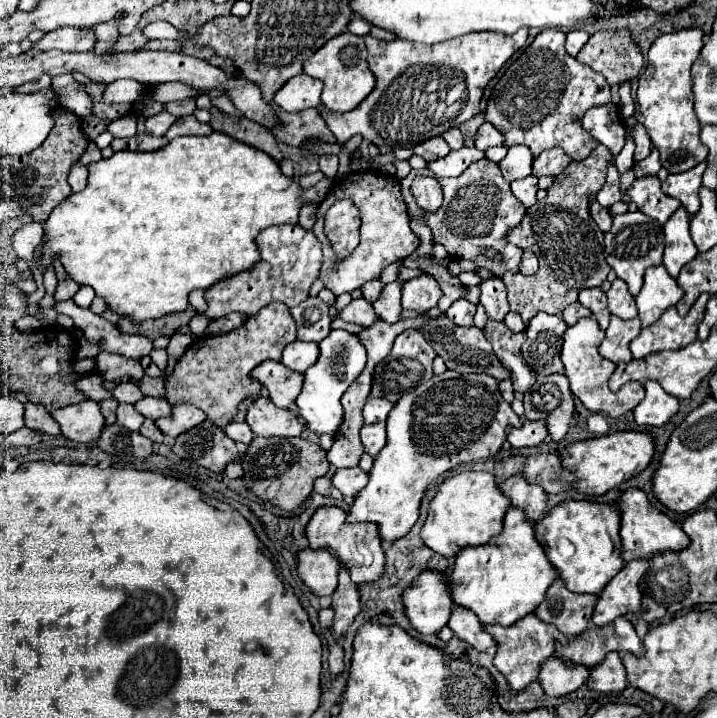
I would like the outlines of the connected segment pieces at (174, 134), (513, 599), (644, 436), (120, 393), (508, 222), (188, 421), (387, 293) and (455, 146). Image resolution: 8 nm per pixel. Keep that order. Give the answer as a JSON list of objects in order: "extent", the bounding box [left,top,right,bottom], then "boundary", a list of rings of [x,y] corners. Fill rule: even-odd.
[{"extent":[164,116,212,140],"boundary":[[[184,116],[184,118],[178,118],[168,128],[168,132],[164,136],[168,140],[172,140],[172,138],[178,138],[178,136],[208,136],[210,132],[212,132],[212,126],[210,124],[198,122],[194,116]]]},{"extent":[448,510,560,626],"boundary":[[[508,510],[504,530],[487,544],[467,546],[460,551],[448,578],[454,604],[472,610],[482,624],[510,626],[544,602],[548,586],[560,578],[560,574],[550,566],[542,544],[536,540],[534,524],[530,524],[520,510]]]},{"extent":[562,432,654,496],"boundary":[[[614,432],[608,436],[588,438],[582,442],[574,442],[566,446],[562,452],[562,464],[566,468],[572,468],[576,474],[574,488],[588,494],[588,496],[600,496],[606,494],[612,488],[618,488],[622,482],[626,482],[628,476],[634,476],[648,468],[648,464],[654,458],[654,438],[650,432]]]},{"extent":[112,382,144,404],"boundary":[[[120,382],[114,390],[112,390],[114,398],[118,402],[128,402],[128,404],[136,404],[144,394],[140,392],[140,388],[134,382]]]},{"extent":[400,158,526,278],"boundary":[[[482,158],[474,164],[470,164],[456,178],[440,178],[436,174],[430,174],[440,182],[440,186],[444,190],[444,204],[440,210],[436,210],[432,214],[422,212],[410,194],[410,184],[416,176],[420,176],[420,170],[412,170],[406,178],[402,178],[402,182],[400,182],[402,196],[404,196],[404,202],[408,206],[410,218],[422,218],[430,226],[432,238],[436,244],[440,242],[452,258],[472,260],[478,266],[488,268],[494,276],[502,278],[506,272],[514,272],[514,274],[520,272],[520,262],[522,262],[524,252],[518,246],[512,246],[510,242],[506,242],[506,234],[510,232],[510,228],[520,224],[520,220],[526,214],[526,208],[520,206],[520,202],[516,202],[516,196],[512,194],[510,184],[500,174],[500,166],[496,162]],[[484,246],[498,250],[506,262],[504,264],[490,262],[486,256],[480,254],[480,248],[484,248]]]},{"extent":[156,404,206,436],"boundary":[[[180,404],[180,406],[174,406],[172,414],[168,418],[160,418],[156,420],[156,426],[166,434],[166,436],[180,436],[182,432],[194,428],[196,424],[204,422],[206,420],[206,414],[202,410],[196,410],[194,406],[190,404]]]},{"extent":[372,280,404,324],"boundary":[[[400,280],[386,284],[384,292],[380,294],[380,298],[372,304],[374,310],[376,310],[376,314],[378,314],[382,320],[390,322],[390,324],[398,320],[398,314],[400,314],[400,310],[402,310],[402,306],[400,306],[400,297],[403,284],[404,281]]]},{"extent":[442,128,464,150],"boundary":[[[452,128],[452,130],[446,130],[446,132],[442,134],[442,138],[448,142],[448,146],[450,146],[452,150],[460,150],[460,148],[464,146],[464,136],[462,136],[460,128]]]}]

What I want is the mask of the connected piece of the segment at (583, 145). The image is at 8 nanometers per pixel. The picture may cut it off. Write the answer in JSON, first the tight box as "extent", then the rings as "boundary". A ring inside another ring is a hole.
{"extent":[486,30,610,160],"boundary":[[[542,30],[498,80],[488,100],[486,120],[504,134],[504,146],[524,144],[534,156],[544,148],[560,146],[572,160],[586,158],[596,148],[598,142],[582,130],[580,120],[588,108],[610,102],[610,86],[602,74],[572,58],[564,50],[564,40],[562,30]]]}

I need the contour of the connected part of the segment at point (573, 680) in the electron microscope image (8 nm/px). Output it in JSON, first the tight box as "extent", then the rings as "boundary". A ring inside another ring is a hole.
{"extent":[540,658,590,696],"boundary":[[[548,658],[540,666],[540,684],[546,696],[562,696],[578,690],[586,684],[590,670],[586,666],[576,666],[574,662],[564,662],[562,658]]]}

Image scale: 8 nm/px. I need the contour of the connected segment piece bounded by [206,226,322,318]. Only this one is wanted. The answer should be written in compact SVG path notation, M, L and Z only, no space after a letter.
M272 226L256 236L256 244L262 254L262 262L244 274L236 274L208 288L206 316L222 318L230 312L252 316L274 300L284 302L292 308L308 298L308 292L318 280L318 272L322 266L322 244L314 236L314 232L304 230L302 226Z

